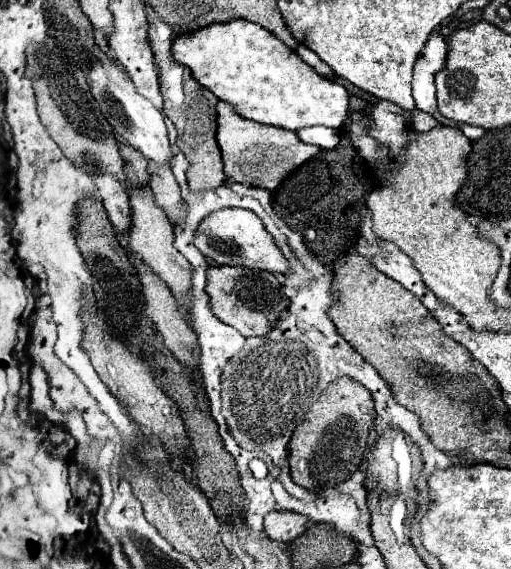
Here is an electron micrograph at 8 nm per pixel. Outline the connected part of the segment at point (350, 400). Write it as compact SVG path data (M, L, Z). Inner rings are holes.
M337 377L307 411L289 441L289 467L297 485L309 491L327 489L339 485L357 471L367 449L369 427L375 419L375 403L369 393L371 391L367 391L359 381Z

